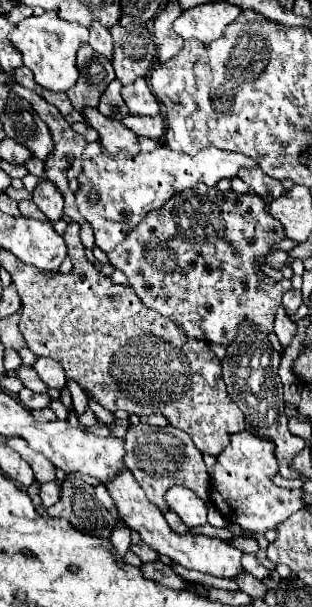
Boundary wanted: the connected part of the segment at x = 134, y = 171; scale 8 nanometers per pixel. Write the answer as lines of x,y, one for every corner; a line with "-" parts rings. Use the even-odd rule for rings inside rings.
161,146
149,154
139,152
135,156
127,152
117,156
101,152
99,156
93,156
85,162
81,176
77,178
79,190
75,194
75,202
81,216
95,232
95,246
99,246
103,252
111,252
127,238
133,226
137,226
147,212
161,208
173,194
195,188
201,182
215,186
223,178
237,178
241,168
251,170
255,168
255,162
243,154
217,150
213,146
201,150
197,156
179,154
167,146

